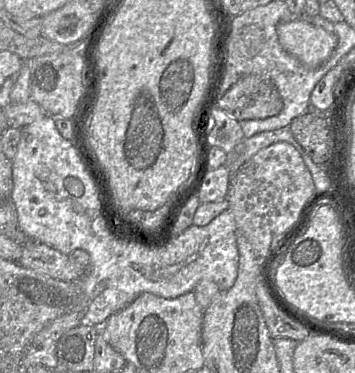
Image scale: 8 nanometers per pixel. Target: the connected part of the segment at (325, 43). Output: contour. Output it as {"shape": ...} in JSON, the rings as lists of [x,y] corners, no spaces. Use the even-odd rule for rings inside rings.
{"shape":[[[307,17],[280,22],[277,35],[283,49],[310,68],[325,63],[338,43],[336,34],[313,24]]]}

